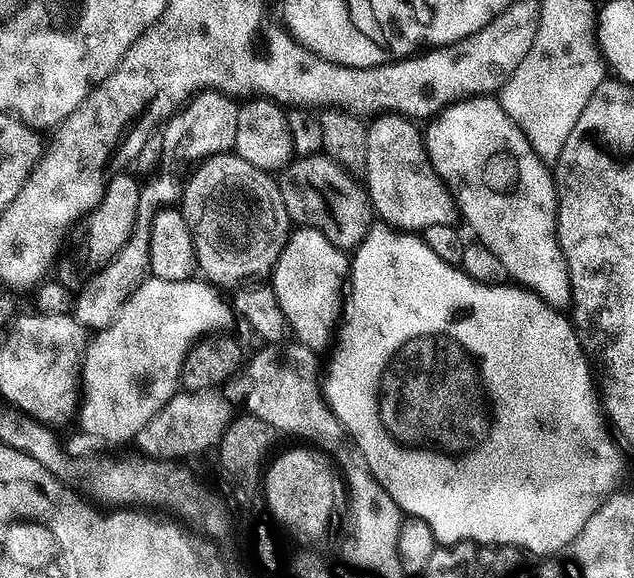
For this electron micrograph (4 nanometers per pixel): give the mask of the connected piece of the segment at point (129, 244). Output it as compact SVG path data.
M156 170L147 179L148 183L144 182L140 186L141 197L137 201L137 221L133 225L133 233L129 237L129 241L125 241L125 245L121 245L117 257L113 257L113 261L109 261L109 265L105 265L95 276L87 280L74 296L73 317L88 332L104 331L117 317L121 305L125 305L125 301L129 301L132 293L142 285L144 279L148 278L151 270L149 229L153 225L153 217L157 217L157 213L162 207L178 204L183 197L184 180L181 175L179 179L177 172L163 170Z

